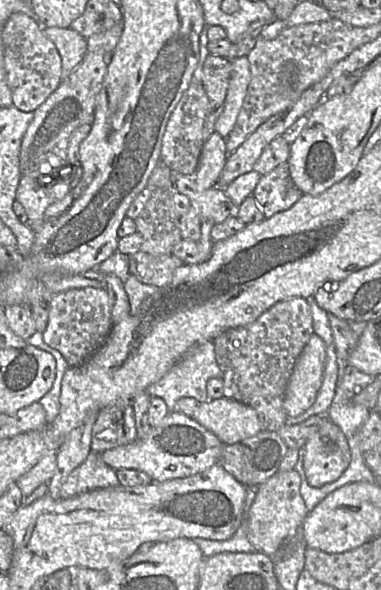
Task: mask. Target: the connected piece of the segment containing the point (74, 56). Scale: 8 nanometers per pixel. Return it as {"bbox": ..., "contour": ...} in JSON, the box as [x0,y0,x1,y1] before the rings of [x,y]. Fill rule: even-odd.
{"bbox":[45,27,87,80],"contour":[[[46,27],[45,35],[55,44],[62,59],[62,80],[83,61],[87,53],[87,38],[71,28]]]}

